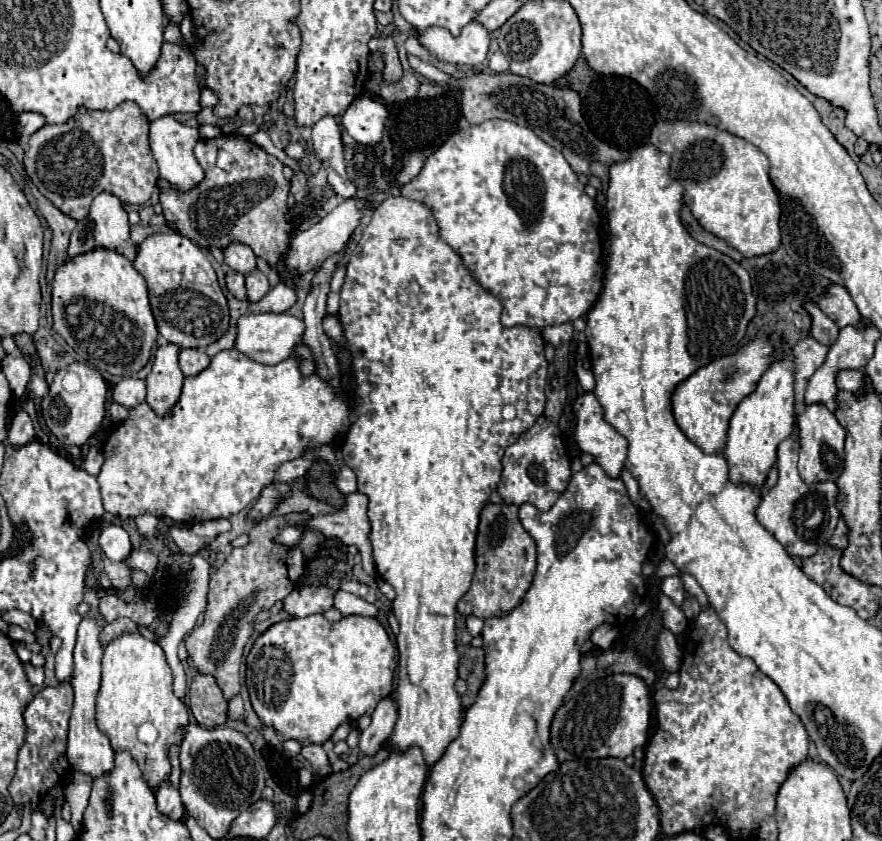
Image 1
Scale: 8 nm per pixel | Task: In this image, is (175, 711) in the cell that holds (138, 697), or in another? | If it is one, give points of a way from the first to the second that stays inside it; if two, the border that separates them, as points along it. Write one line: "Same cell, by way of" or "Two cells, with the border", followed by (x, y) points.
Same cell, by way of (161, 694)

